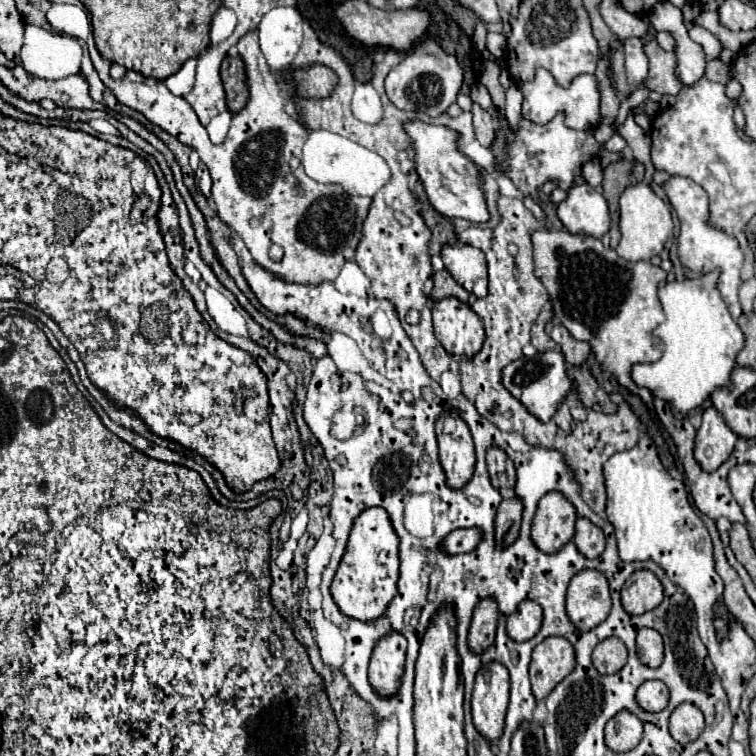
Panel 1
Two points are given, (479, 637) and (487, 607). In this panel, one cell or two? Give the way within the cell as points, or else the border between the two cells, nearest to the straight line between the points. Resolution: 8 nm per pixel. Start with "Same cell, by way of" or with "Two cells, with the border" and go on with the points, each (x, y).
Same cell, by way of (475, 634)

